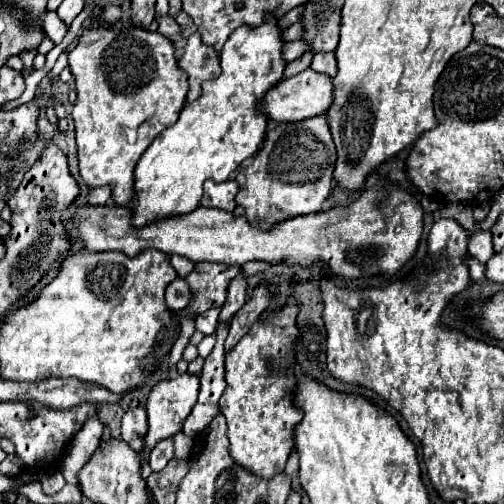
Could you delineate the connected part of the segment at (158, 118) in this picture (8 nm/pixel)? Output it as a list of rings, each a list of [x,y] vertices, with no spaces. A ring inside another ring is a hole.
[[[90,29],[90,31],[84,31],[82,37],[80,37],[80,43],[70,51],[68,55],[68,67],[72,69],[74,73],[74,79],[76,79],[76,91],[78,91],[78,99],[74,103],[74,109],[72,109],[72,117],[74,117],[74,125],[76,125],[76,143],[78,143],[78,161],[80,161],[80,177],[84,179],[84,183],[94,189],[94,187],[104,187],[104,185],[110,185],[112,187],[112,199],[118,203],[118,205],[128,205],[134,197],[136,197],[136,191],[134,191],[134,169],[136,169],[136,163],[140,161],[142,153],[150,147],[150,143],[154,141],[154,137],[176,123],[182,107],[184,107],[184,101],[186,101],[186,93],[188,93],[188,77],[184,75],[184,71],[178,69],[178,63],[176,63],[176,57],[174,57],[174,47],[170,43],[170,39],[166,39],[164,35],[160,33],[154,33],[154,31],[142,31],[142,33],[136,33],[138,29],[132,29],[132,39],[128,39],[126,35],[120,35],[118,31],[108,31],[108,29]]]

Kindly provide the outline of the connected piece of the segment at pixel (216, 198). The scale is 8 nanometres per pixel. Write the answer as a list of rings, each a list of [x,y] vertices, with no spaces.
[[[208,179],[204,183],[204,197],[200,201],[202,207],[216,207],[216,209],[224,209],[224,211],[234,211],[236,203],[234,197],[238,193],[238,183],[234,179],[228,181],[220,181],[214,183],[212,179]]]

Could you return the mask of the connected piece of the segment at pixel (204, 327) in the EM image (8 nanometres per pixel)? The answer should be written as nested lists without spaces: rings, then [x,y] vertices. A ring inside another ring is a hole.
[[[210,309],[210,311],[204,311],[204,315],[198,315],[196,331],[204,333],[204,335],[214,335],[216,325],[218,325],[218,315],[220,315],[220,309]]]

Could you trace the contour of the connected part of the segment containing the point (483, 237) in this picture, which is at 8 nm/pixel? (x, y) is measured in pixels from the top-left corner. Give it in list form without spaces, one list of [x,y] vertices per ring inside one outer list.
[[[476,231],[474,235],[470,235],[468,253],[470,253],[474,259],[478,259],[480,263],[486,263],[486,261],[494,255],[490,231]]]

